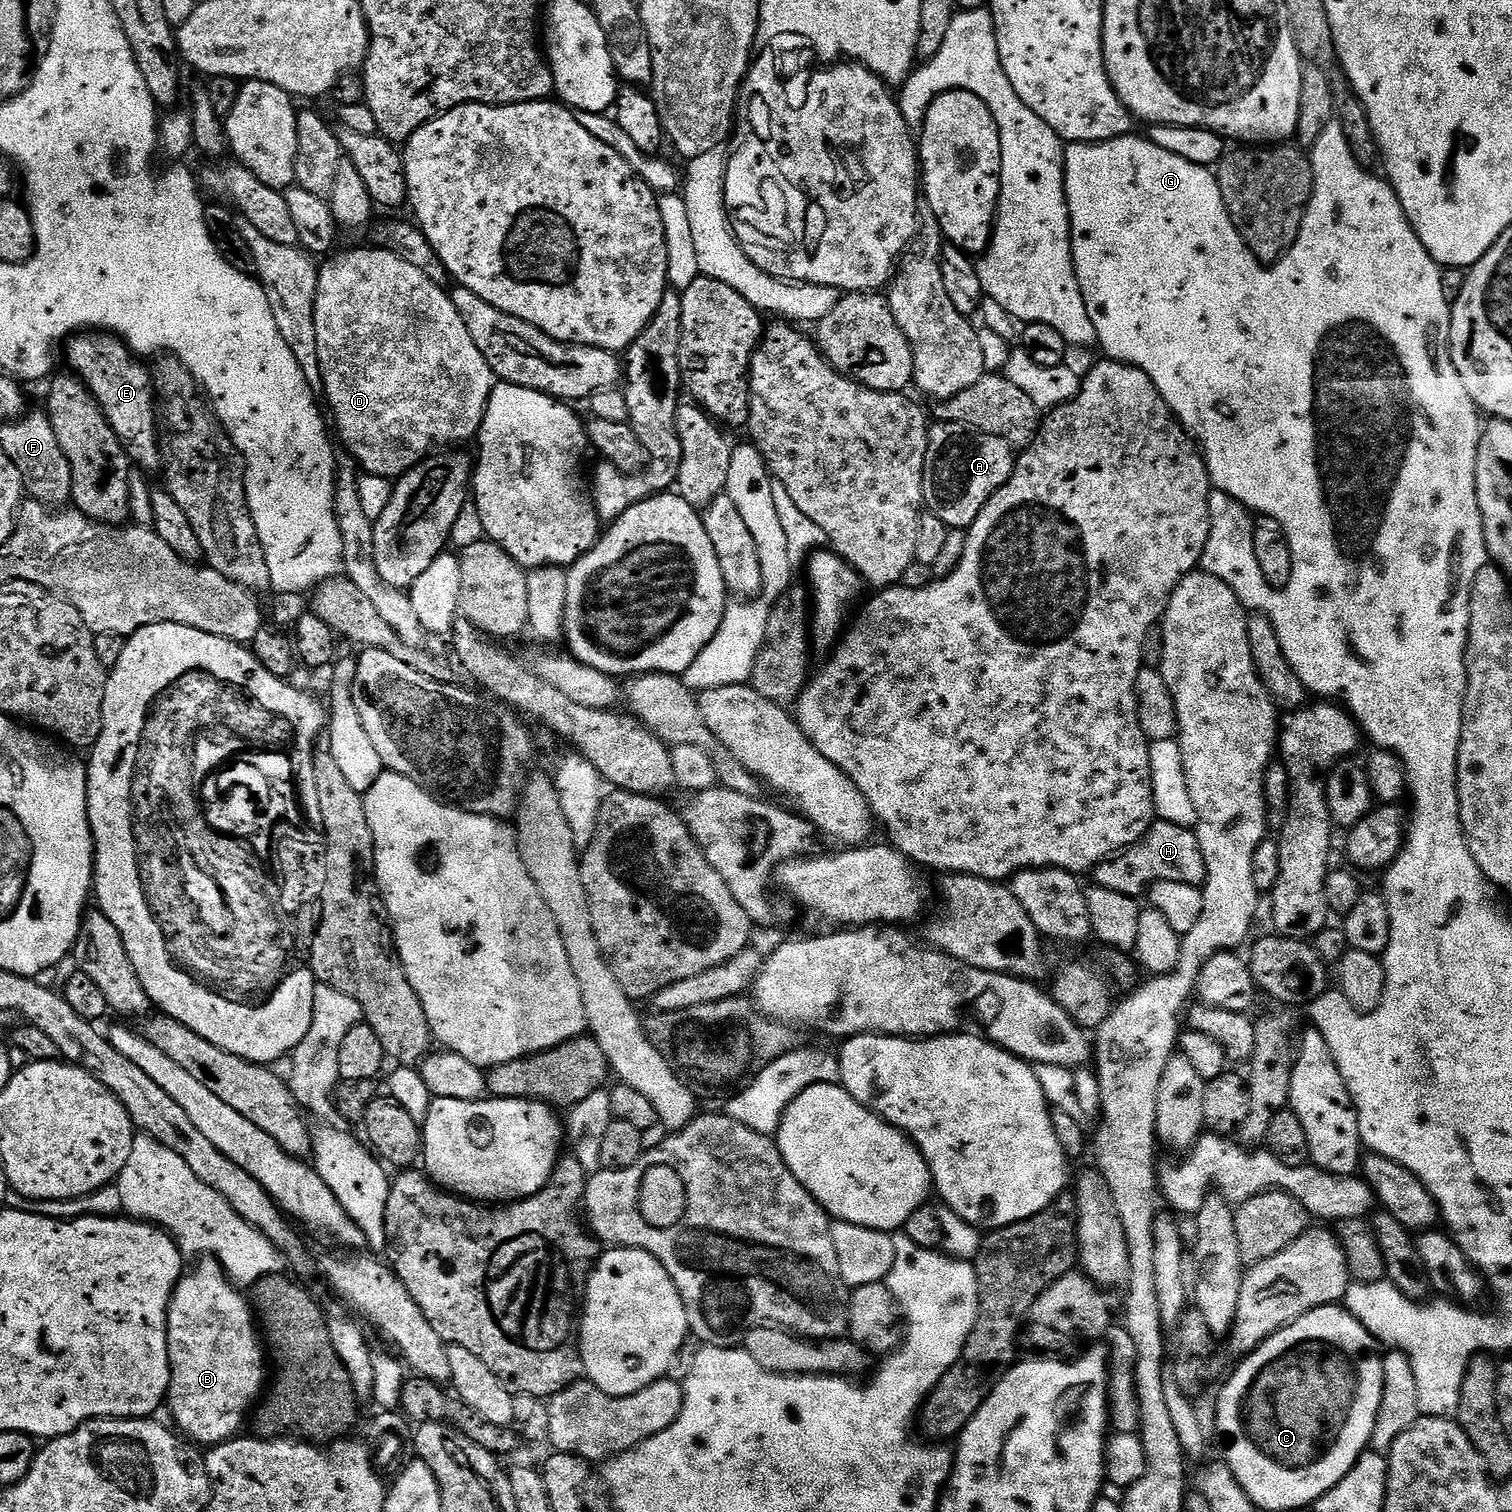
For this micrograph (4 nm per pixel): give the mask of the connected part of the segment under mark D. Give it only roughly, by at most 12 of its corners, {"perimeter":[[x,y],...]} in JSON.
{"perimeter":[[379,246],[318,272],[322,396],[369,476],[475,441],[492,367]]}

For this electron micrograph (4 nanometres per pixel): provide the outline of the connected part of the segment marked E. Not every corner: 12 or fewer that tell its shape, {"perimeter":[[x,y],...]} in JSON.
{"perimeter":[[112,334],[67,341],[69,369],[129,461],[161,471],[151,371]]}

